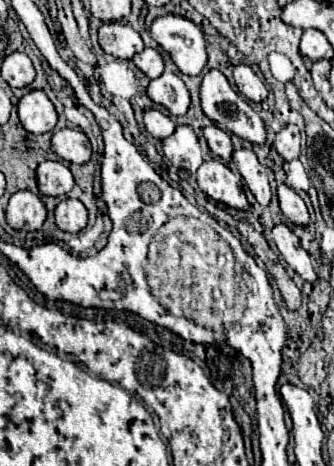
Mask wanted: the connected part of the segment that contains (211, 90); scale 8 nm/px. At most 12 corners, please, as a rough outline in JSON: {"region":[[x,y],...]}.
{"region":[[219,69],[203,75],[203,113],[223,131],[265,143],[265,125]]}

